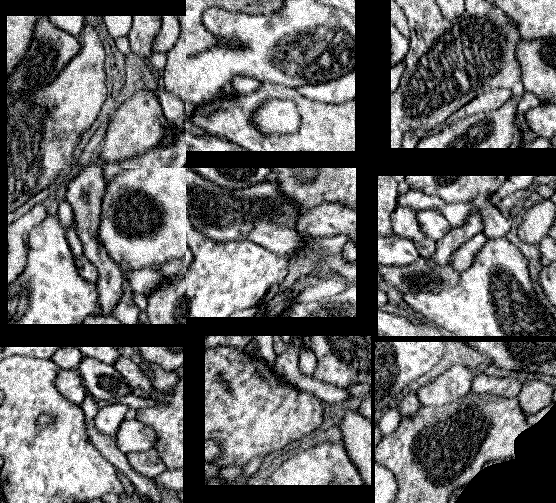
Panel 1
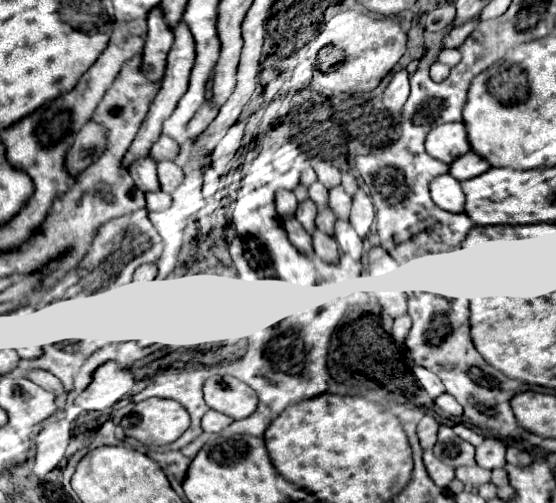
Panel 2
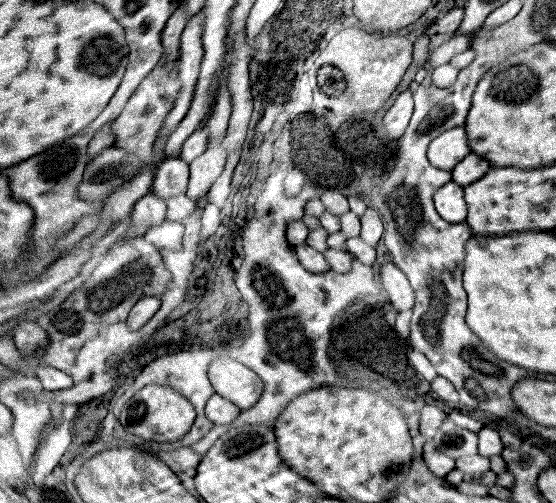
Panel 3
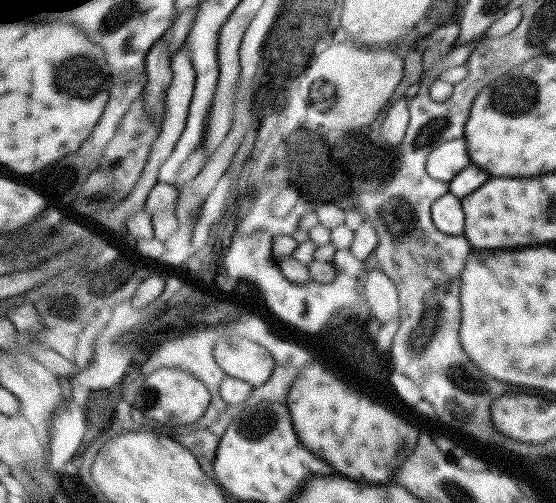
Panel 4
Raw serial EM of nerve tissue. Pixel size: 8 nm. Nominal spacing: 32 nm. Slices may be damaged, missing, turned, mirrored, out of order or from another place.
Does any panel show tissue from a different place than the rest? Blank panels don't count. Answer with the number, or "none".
1

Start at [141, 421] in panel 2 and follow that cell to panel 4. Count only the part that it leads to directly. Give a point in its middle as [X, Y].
[173, 397]

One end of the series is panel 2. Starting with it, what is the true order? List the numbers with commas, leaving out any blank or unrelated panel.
2, 4, 3

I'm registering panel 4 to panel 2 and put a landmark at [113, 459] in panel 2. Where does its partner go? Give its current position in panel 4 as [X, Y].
[134, 444]

